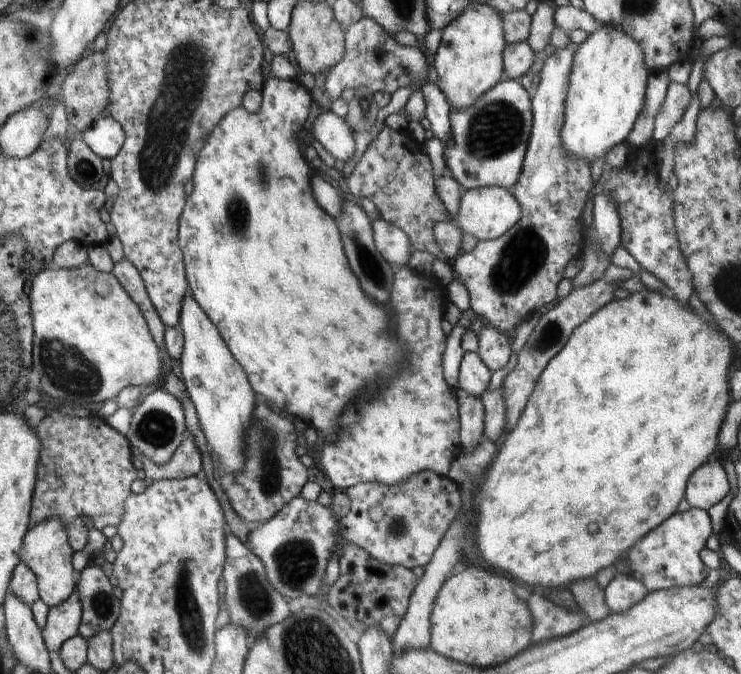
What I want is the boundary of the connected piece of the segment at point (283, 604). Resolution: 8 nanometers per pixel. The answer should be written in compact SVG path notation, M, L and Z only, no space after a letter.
M227 524L226 563L223 567L224 603L227 607L229 624L241 629L246 634L247 644L252 646L261 640L277 622L286 621L291 616L289 600L274 589L267 578L265 567L258 556L250 548L242 544L231 532Z

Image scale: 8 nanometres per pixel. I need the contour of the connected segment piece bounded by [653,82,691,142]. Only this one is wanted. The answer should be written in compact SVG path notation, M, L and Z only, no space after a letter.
M670 82L660 111L655 117L653 140L662 142L672 128L684 117L691 94L686 85Z

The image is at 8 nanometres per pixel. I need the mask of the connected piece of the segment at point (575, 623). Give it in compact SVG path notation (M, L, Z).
M538 590L528 598L527 608L533 625L530 646L569 636L589 622L580 608L578 611L566 611L547 600Z

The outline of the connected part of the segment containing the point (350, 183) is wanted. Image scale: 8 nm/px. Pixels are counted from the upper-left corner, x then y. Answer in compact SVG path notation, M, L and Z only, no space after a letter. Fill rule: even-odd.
M385 125L380 133L370 142L366 152L349 178L344 179L343 187L356 198L368 198L380 211L380 218L389 224L398 226L410 240L412 250L427 251L439 256L440 248L433 236L433 227L439 221L449 221L449 213L435 192L435 179L433 178L432 162L424 148L411 134L410 128L404 130L391 130Z

